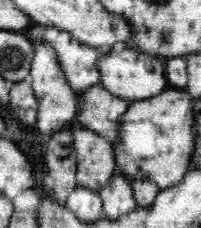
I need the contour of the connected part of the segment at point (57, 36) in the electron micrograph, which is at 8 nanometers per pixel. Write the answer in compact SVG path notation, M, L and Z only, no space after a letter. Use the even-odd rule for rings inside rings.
M30 21L25 27L23 34L30 42L35 46L49 46L53 49L57 61L59 61L59 67L64 72L68 83L71 85L72 91L74 91L74 97L76 97L76 103L81 102L81 95L83 91L90 86L100 85L100 73L96 67L96 61L100 56L107 54L114 47L92 47L85 45L84 43L77 41L76 38L72 38L72 35L68 32L60 31L59 29L39 24L38 22Z

